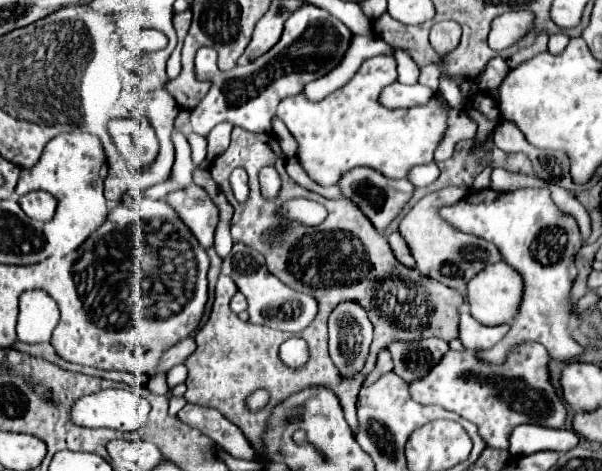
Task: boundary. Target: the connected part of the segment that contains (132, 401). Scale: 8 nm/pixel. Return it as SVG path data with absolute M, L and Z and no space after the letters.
M109 388L109 390L97 392L93 396L79 398L73 405L71 418L75 420L75 424L83 427L99 428L101 426L101 428L115 428L121 432L137 432L147 422L149 410L151 410L151 406L143 396L139 396L131 390L123 390L123 388Z

